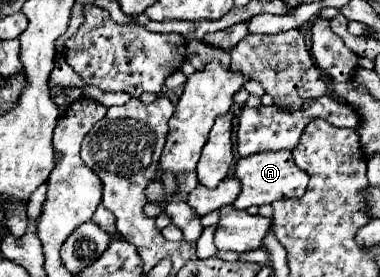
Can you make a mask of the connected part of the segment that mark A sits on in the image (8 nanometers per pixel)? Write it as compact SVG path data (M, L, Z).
M264 151L256 153L252 157L244 157L236 163L234 177L240 181L242 191L232 203L234 209L248 209L252 205L266 205L274 203L278 199L290 199L290 197L302 197L308 185L308 175L296 167L290 151Z

